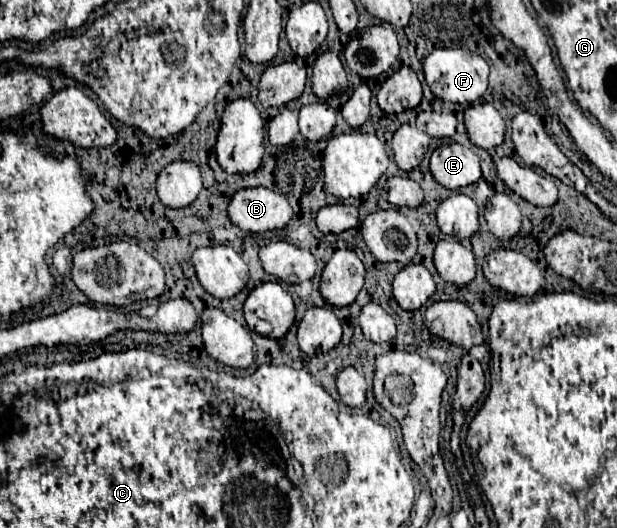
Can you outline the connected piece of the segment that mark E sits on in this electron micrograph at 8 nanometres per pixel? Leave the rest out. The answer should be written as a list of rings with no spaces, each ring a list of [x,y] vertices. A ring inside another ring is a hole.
[[[456,142],[442,144],[432,152],[430,172],[434,180],[448,190],[458,190],[482,178],[480,158],[468,146]]]

